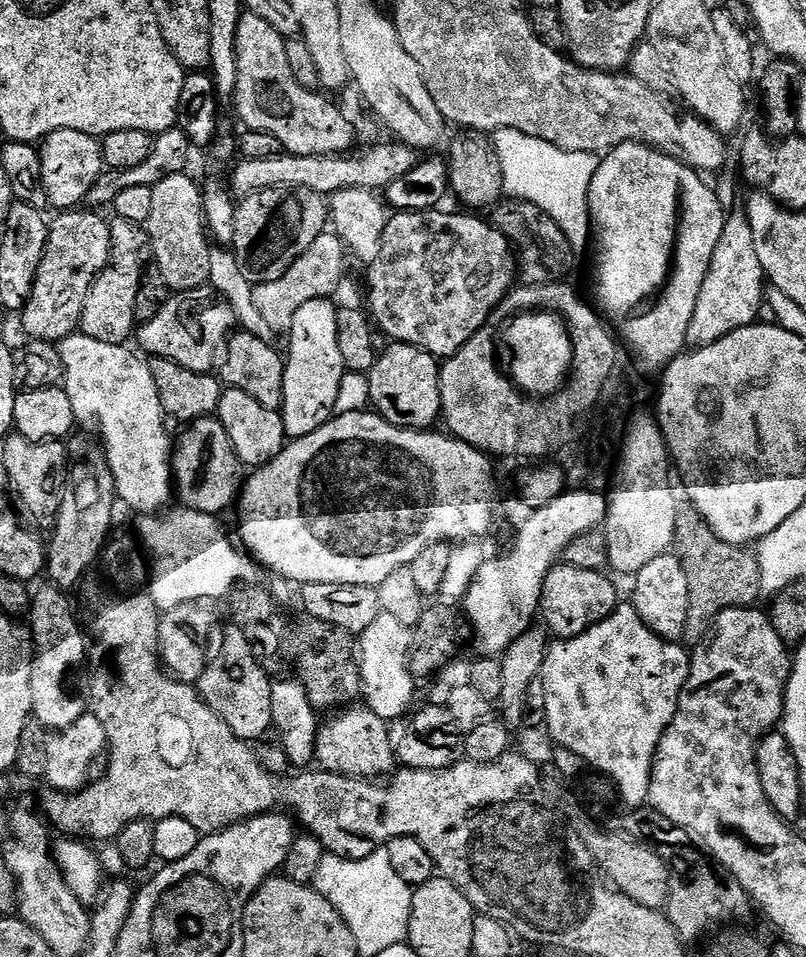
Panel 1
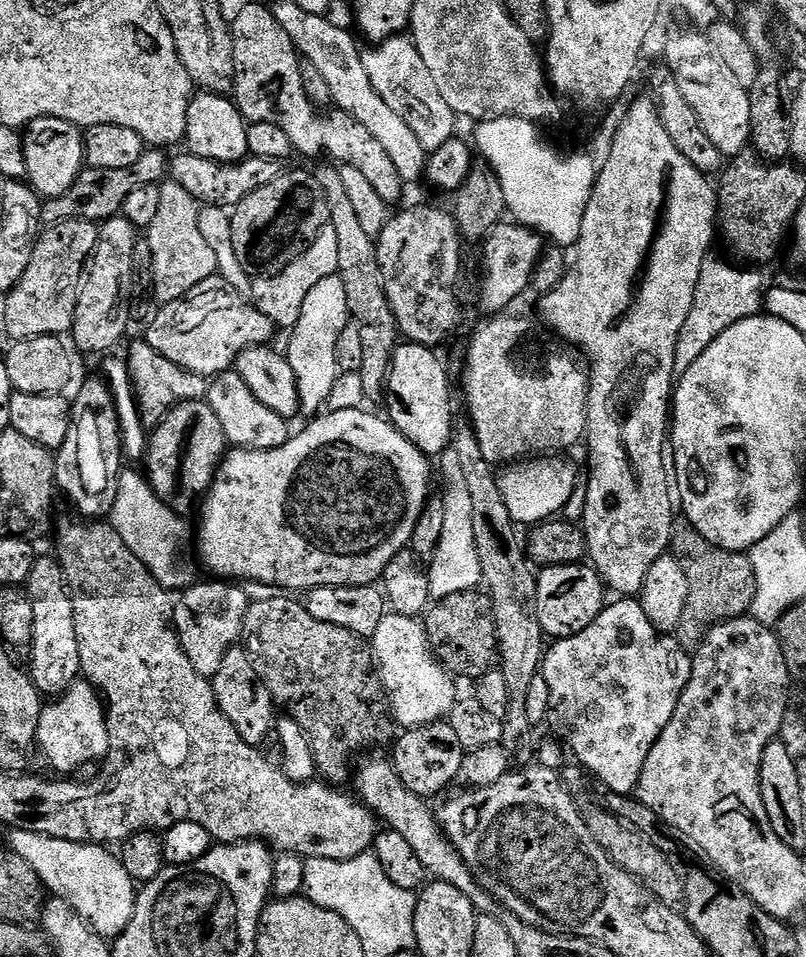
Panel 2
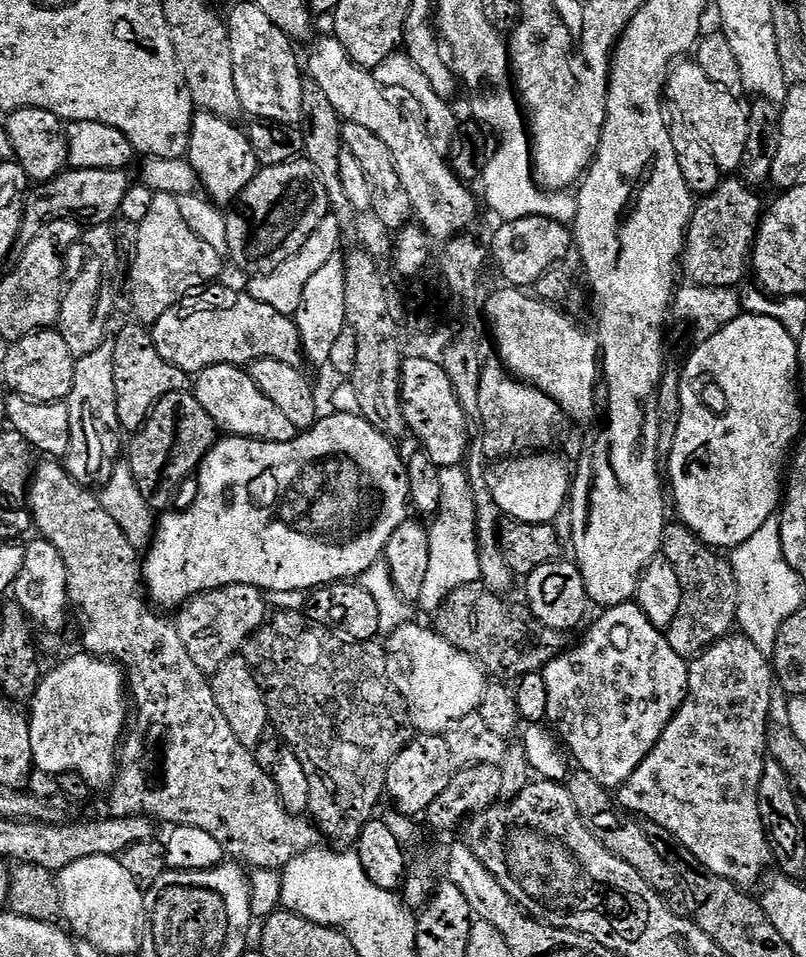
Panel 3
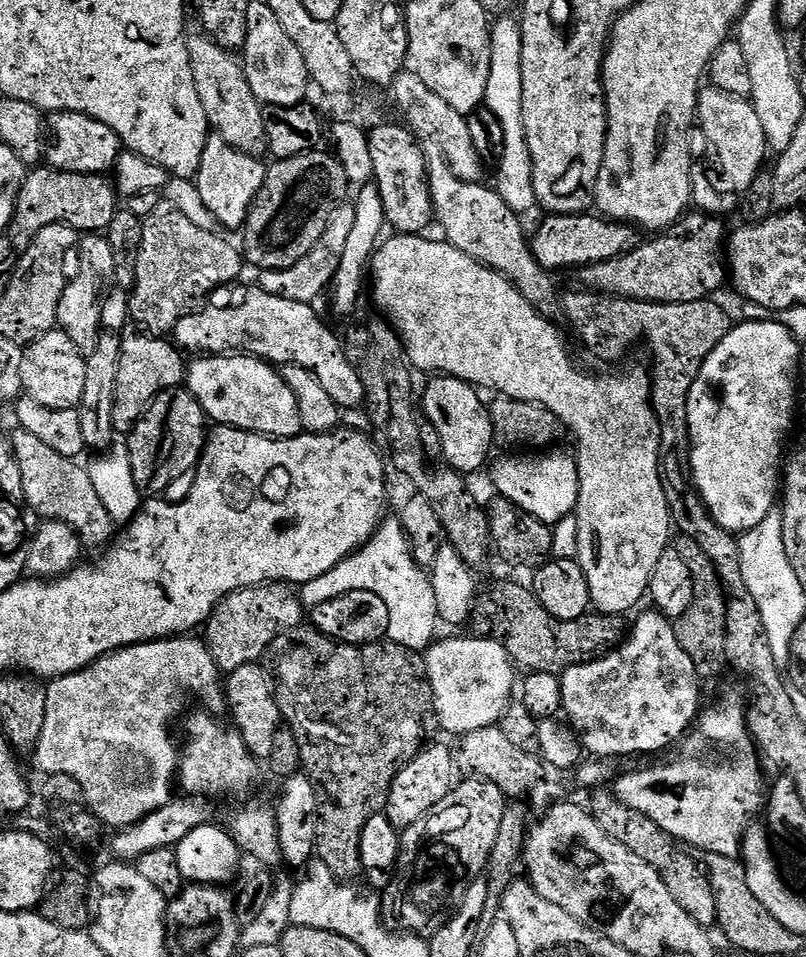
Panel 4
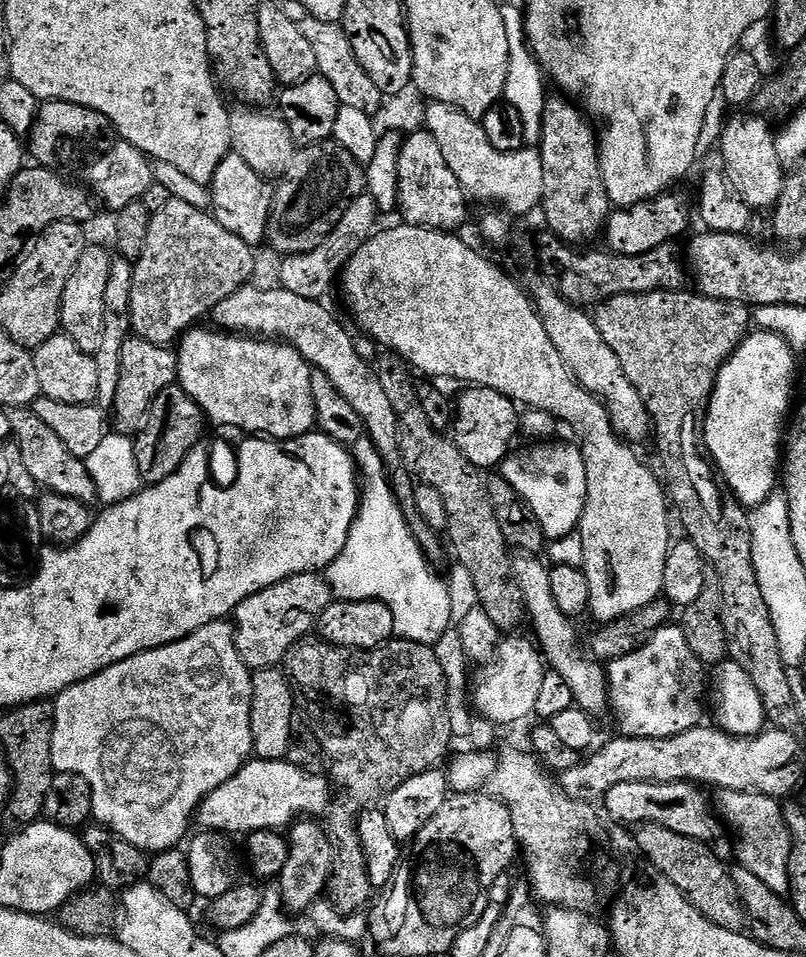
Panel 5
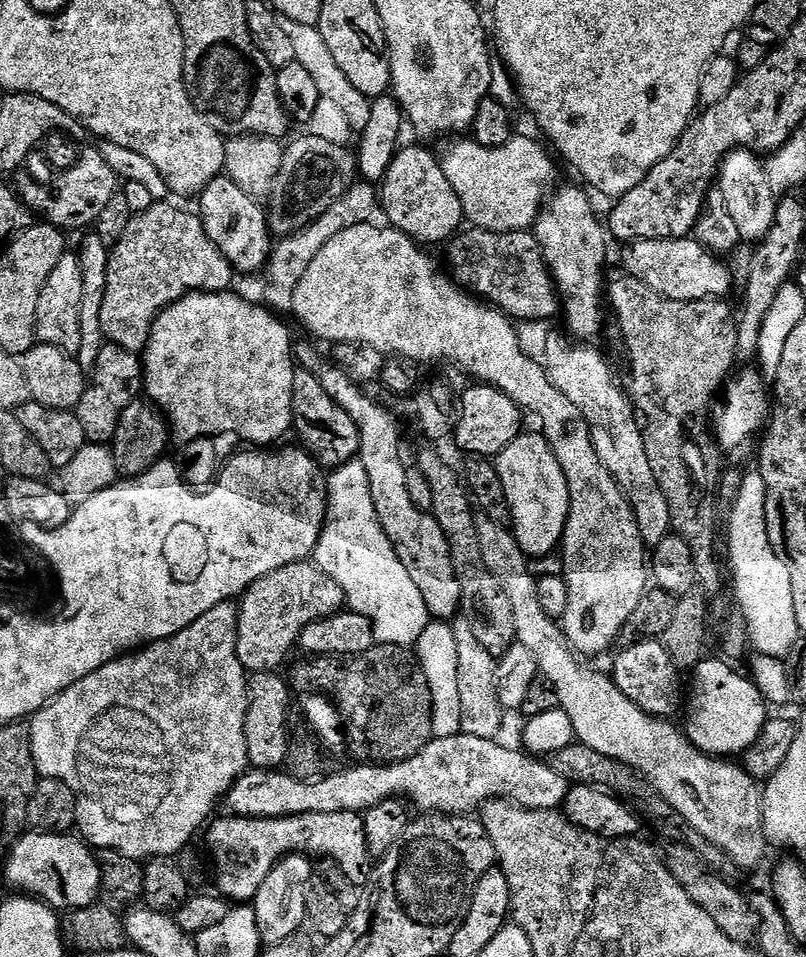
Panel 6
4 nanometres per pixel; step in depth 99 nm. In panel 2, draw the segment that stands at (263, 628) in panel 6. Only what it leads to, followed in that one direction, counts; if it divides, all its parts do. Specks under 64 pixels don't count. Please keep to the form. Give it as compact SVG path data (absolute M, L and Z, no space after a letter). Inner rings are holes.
M212 582L216 584L195 584L189 583L179 593L172 609L172 622L180 639L182 650L186 658L190 658L194 670L206 677L214 677L218 674L218 666L222 666L222 658L228 651L237 647L245 635L244 619L248 613L250 599L243 587L236 582Z

